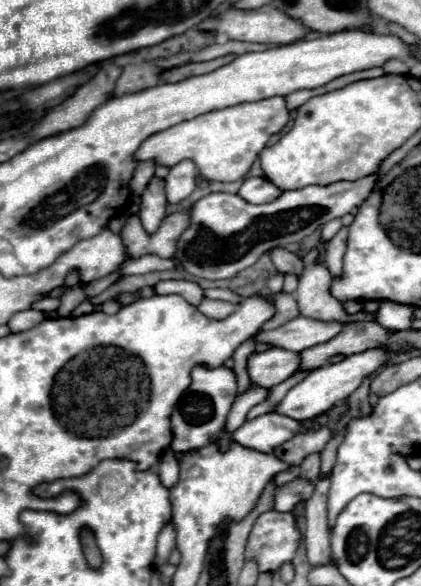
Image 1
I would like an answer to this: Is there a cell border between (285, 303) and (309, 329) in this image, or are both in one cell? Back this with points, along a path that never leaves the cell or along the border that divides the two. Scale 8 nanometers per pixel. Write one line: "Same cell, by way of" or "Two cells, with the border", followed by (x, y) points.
Two cells, with the border (263, 329), (277, 328), (277, 325), (285, 324), (285, 321), (292, 320), (293, 317), (299, 315)

